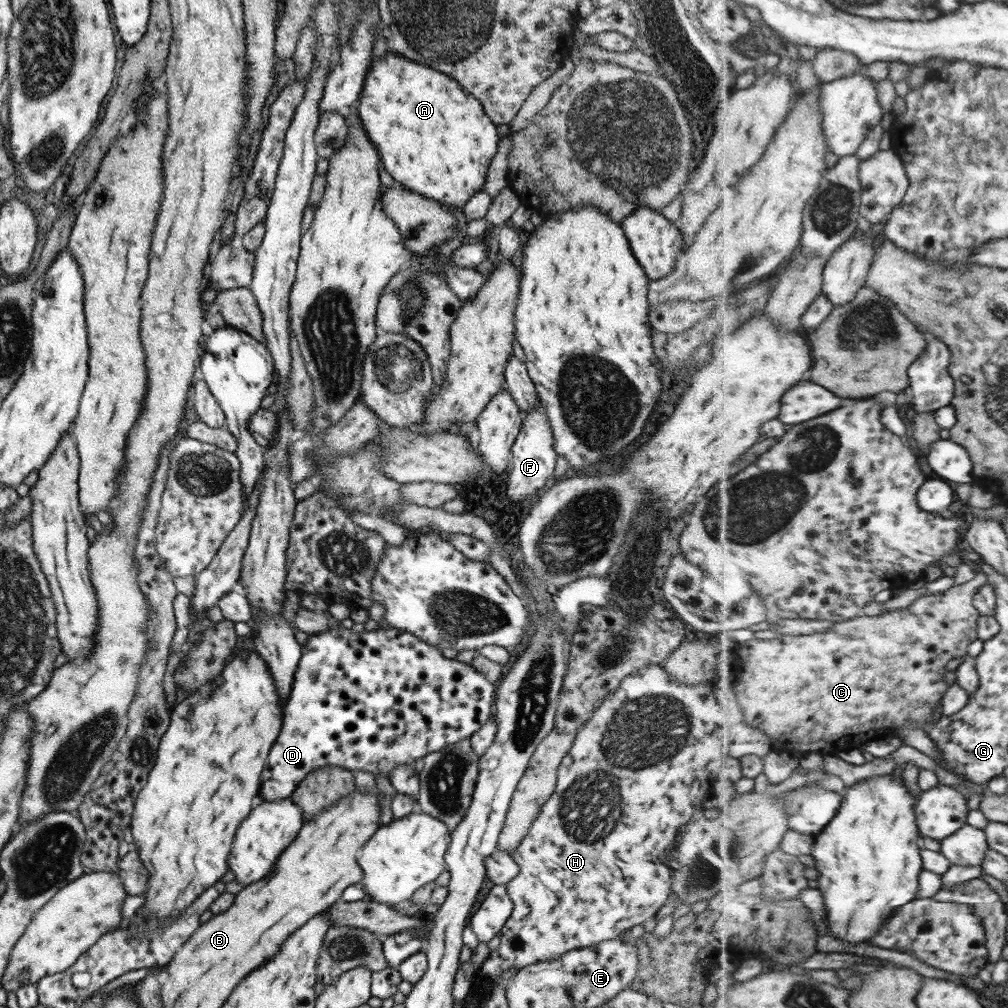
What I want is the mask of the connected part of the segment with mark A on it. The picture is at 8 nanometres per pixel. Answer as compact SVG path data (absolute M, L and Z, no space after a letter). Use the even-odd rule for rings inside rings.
M386 52L381 59L371 58L371 63L369 63L367 73L365 73L363 86L355 107L357 109L358 119L362 124L367 138L373 143L375 150L378 152L382 170L387 173L396 184L403 186L403 188L415 194L428 197L429 200L444 204L450 209L460 209L473 194L482 190L483 184L485 183L485 172L496 153L496 146L498 145L499 137L495 129L496 124L493 124L491 119L485 116L481 104L475 100L474 96L465 92L459 84L456 84L449 76L428 68L425 65L419 65L413 62L413 60L407 60L394 53Z

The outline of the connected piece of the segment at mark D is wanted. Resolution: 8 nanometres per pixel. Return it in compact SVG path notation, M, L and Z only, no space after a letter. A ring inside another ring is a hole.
M339 621L338 626L332 626L323 632L316 632L308 635L308 641L300 647L300 658L293 675L293 682L289 696L282 708L282 723L276 736L275 742L269 749L264 769L261 771L260 788L257 802L275 802L275 800L285 800L293 794L297 783L311 771L318 768L343 767L348 771L370 772L374 778L377 774L389 776L390 770L399 765L410 765L416 758L421 758L430 752L441 751L448 744L453 744L458 740L469 738L472 732L478 730L486 720L490 720L490 708L494 704L494 694L496 685L487 677L479 674L471 665L461 663L454 659L443 658L441 651L435 649L430 644L425 644L417 636L410 632L396 631L394 628L377 627L371 631L353 633L351 629L343 627Z

